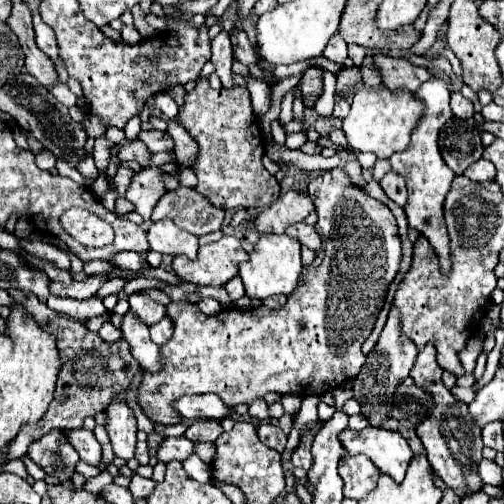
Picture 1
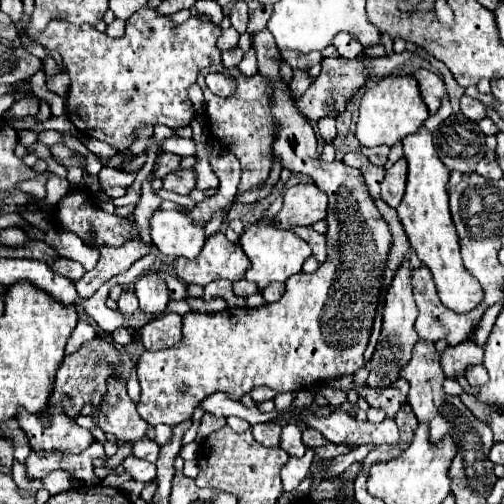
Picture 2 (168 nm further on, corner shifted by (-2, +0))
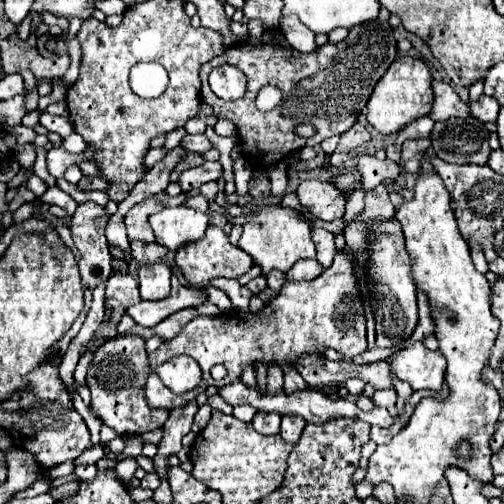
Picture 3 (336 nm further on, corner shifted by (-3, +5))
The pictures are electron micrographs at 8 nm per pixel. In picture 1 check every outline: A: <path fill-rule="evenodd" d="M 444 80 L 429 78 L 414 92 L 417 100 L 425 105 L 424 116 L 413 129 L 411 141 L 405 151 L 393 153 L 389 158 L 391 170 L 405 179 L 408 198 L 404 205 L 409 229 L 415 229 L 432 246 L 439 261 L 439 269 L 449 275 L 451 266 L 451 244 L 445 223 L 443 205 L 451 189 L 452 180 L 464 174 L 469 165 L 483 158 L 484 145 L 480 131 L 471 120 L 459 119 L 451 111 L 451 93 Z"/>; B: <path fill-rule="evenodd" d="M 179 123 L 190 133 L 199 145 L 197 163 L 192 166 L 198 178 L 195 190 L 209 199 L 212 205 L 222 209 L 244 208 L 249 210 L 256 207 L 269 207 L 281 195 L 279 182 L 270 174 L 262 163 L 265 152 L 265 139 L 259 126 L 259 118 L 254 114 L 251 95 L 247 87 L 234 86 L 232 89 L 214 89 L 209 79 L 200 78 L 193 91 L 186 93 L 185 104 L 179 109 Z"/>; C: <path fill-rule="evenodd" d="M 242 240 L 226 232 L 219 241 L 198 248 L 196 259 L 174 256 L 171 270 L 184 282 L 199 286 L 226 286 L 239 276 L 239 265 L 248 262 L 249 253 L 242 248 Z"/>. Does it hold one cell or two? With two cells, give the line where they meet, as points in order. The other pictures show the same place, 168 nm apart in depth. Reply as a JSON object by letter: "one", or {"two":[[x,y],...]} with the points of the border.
{"A":{"two":[[453,116],[439,129],[437,144],[445,164],[455,175]]},"B":"one","C":"one"}

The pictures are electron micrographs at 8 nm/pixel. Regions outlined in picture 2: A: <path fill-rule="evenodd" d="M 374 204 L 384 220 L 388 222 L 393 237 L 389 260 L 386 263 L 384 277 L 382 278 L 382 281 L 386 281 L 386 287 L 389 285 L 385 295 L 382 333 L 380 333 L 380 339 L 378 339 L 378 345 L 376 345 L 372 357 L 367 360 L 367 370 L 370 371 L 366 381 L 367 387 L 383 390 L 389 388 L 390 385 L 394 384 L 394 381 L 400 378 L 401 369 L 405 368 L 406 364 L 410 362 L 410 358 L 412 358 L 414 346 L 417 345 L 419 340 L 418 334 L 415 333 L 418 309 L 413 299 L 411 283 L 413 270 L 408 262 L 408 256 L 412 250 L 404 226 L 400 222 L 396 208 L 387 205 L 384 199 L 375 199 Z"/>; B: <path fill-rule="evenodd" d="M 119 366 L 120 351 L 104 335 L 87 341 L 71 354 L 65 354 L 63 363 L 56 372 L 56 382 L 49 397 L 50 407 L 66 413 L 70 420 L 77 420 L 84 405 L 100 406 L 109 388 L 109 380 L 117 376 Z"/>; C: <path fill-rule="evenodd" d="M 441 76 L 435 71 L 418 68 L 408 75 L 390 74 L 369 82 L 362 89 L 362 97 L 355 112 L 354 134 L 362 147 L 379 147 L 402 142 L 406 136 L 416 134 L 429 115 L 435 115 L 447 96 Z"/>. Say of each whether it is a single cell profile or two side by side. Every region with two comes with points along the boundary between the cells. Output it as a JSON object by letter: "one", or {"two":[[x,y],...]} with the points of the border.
{"A":{"two":[[407,256],[397,268],[390,285]]},"B":"one","C":{"two":[[409,76],[417,82],[419,94],[430,114]]}}

